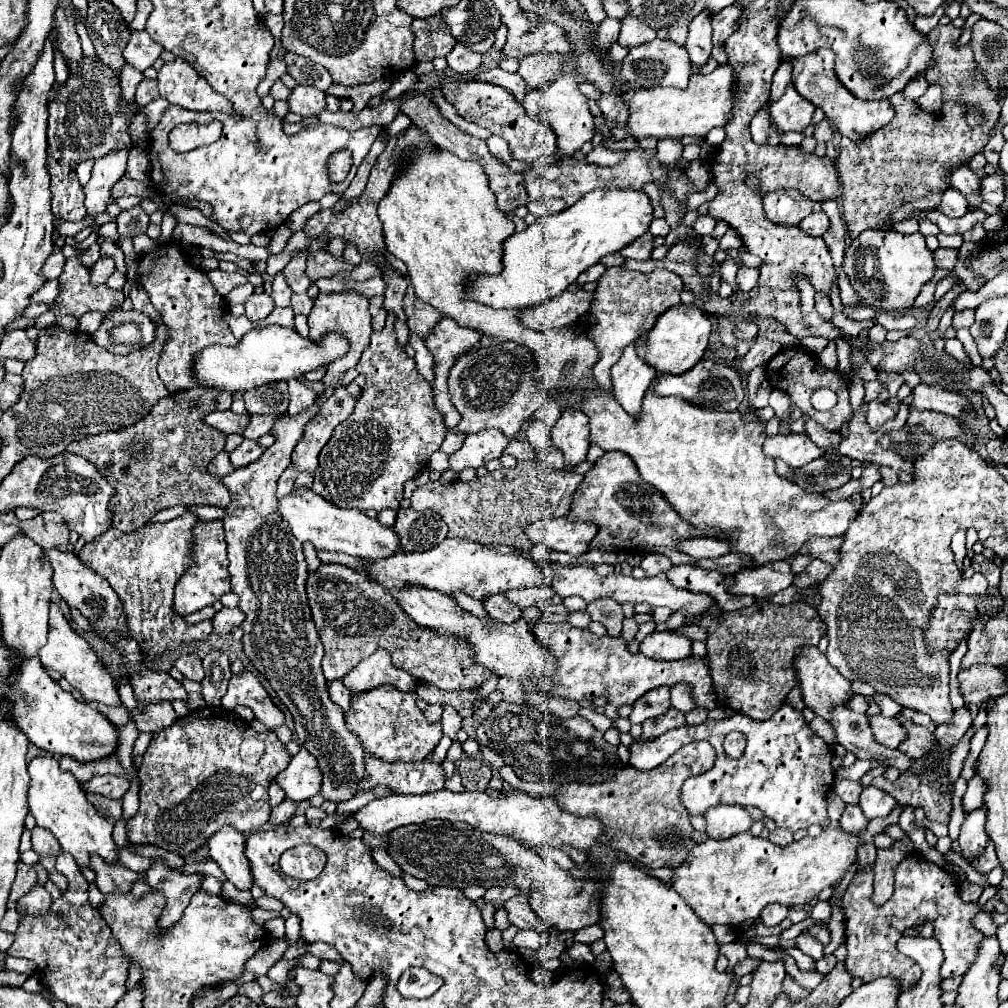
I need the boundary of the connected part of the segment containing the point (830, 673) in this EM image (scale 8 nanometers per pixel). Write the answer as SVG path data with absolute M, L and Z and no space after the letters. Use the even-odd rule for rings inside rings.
M805 647L801 657L795 661L795 667L799 671L799 679L801 679L801 689L803 689L803 701L809 709L815 711L815 715L823 717L825 721L831 721L831 711L837 705L847 705L847 699L851 699L853 689L851 683L847 679L843 679L843 675L839 675L829 663L827 657L817 649L817 647Z

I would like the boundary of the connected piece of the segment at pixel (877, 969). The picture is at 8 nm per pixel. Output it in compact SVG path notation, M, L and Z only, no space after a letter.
M911 853L907 855L897 867L895 867L895 893L893 897L881 905L881 907L875 907L871 903L871 897L873 894L873 867L867 867L863 871L857 871L855 877L851 879L851 883L847 885L843 897L841 897L841 911L845 915L845 945L847 945L847 959L845 959L845 967L849 971L851 977L859 977L863 979L865 983L867 981L873 981L877 977L897 977L901 979L903 983L903 991L907 987L911 987L911 983L917 983L919 981L919 966L913 961L913 959L901 955L897 951L897 939L900 939L905 929L909 927L915 927L919 925L919 921L933 921L935 923L935 939L941 943L941 949L945 953L945 963L941 967L941 975L943 979L945 977L955 977L955 975L963 975L963 971L967 971L967 967L971 965L971 959L975 957L975 951L979 947L979 939L983 939L983 933L977 931L973 925L971 925L971 917L975 913L979 913L979 907L975 903L963 903L959 899L959 893L957 893L957 885L955 881L951 879L951 875L929 863L927 859Z

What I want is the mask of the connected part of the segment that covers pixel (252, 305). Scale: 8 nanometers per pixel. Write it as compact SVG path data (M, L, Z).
M251 295L244 306L246 317L251 321L259 321L273 311L273 299L269 295Z

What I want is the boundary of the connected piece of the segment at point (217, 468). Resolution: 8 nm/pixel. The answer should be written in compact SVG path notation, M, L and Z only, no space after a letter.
M221 451L221 453L207 465L207 471L209 471L211 475L217 475L217 477L225 477L225 475L233 473L233 465L231 465L231 461L229 461L229 453Z

